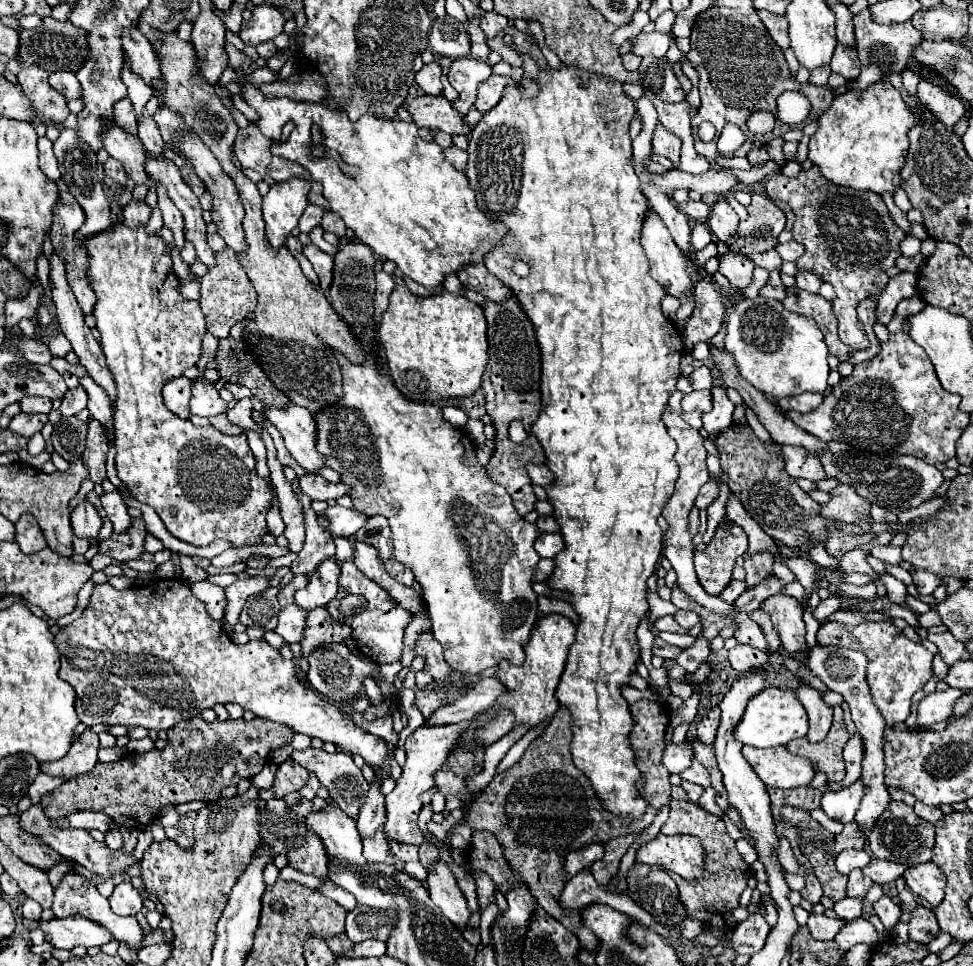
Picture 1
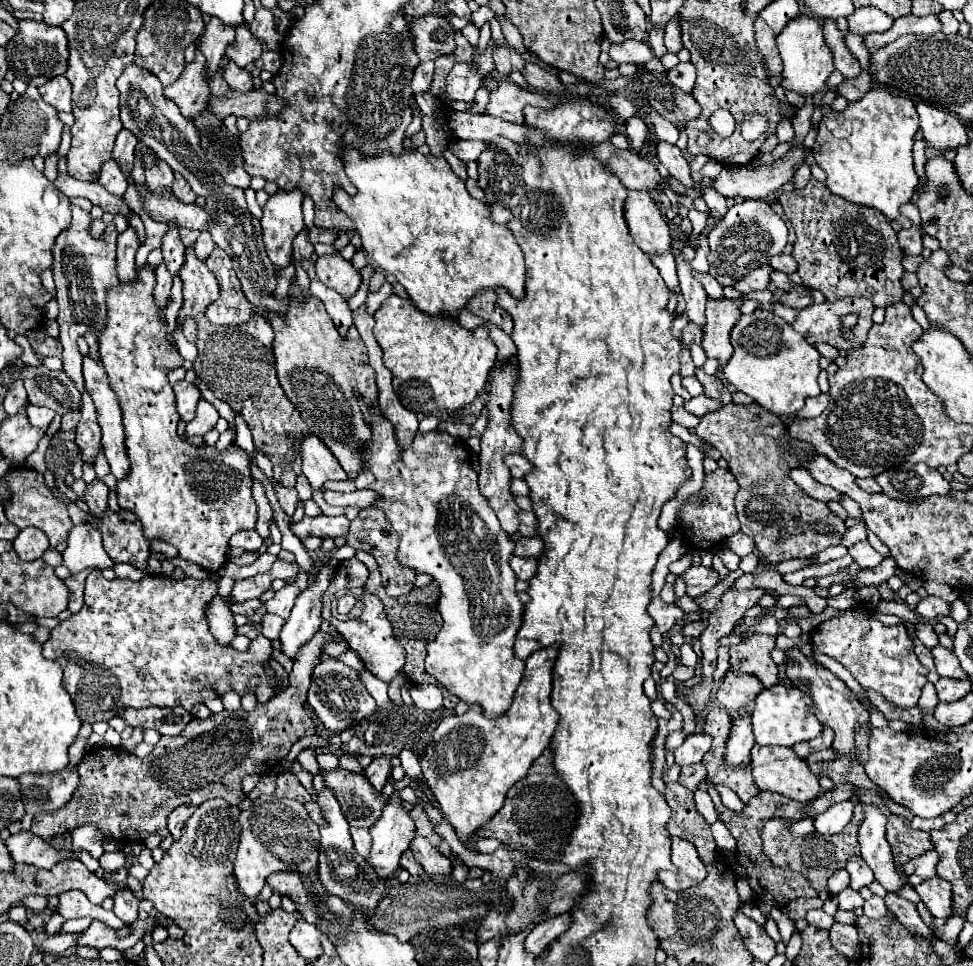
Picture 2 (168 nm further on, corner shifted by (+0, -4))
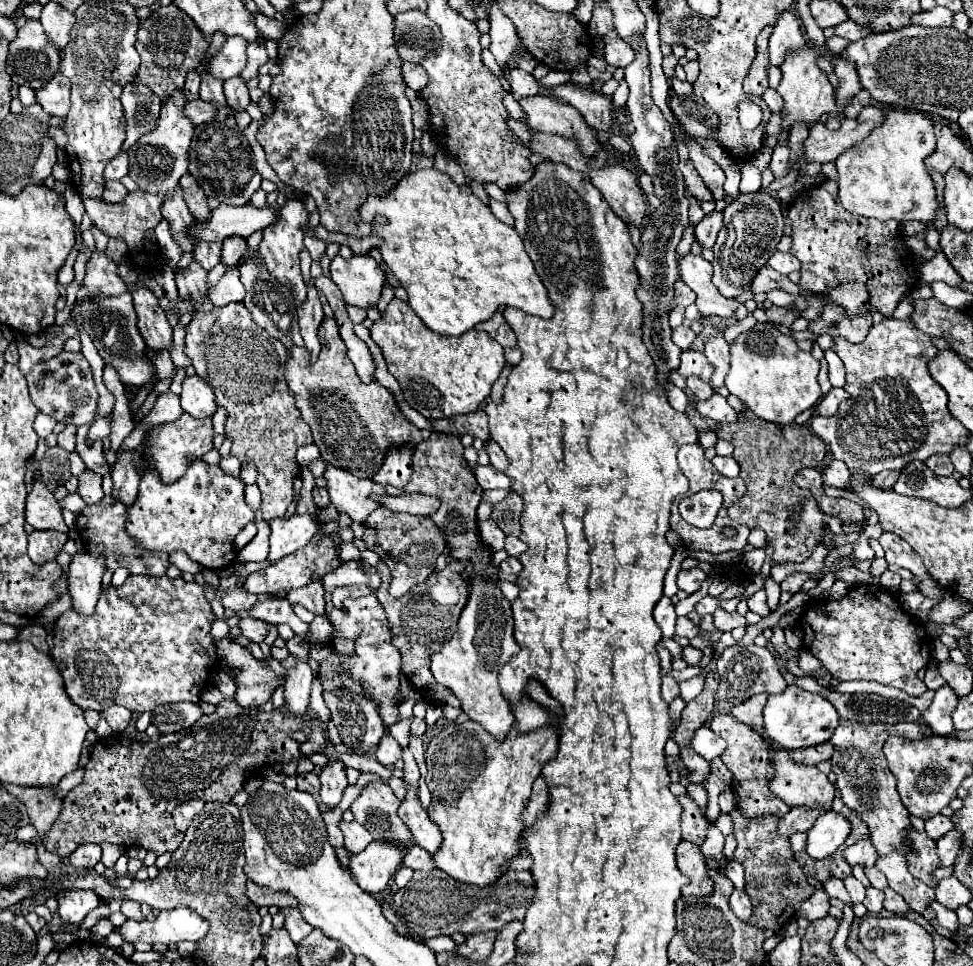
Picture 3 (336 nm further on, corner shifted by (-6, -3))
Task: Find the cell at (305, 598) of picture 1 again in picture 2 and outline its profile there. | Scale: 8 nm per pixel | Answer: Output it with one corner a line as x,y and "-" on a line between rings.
331,562
321,564
317,574
311,578
311,584
307,586
307,590
303,590
297,596
291,616
287,618
283,632
279,636
283,654
287,654
289,658
295,658
297,650
305,642
309,642
313,634
319,630
319,624
323,620
321,618
321,606
323,606
321,596
329,588
331,580
335,578
335,572
337,572
337,564
331,564

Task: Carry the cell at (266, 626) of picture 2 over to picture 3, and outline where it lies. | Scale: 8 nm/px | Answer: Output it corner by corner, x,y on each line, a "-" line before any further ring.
241,619
239,621
239,629
241,629
241,635
247,637
249,641
255,641
255,643
261,643
267,635
267,623
261,623
259,619

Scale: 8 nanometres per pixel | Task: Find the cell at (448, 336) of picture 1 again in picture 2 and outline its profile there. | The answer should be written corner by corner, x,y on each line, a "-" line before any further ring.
389,296
375,312
373,334
383,348
383,362
393,374
393,388
401,404
415,414
429,414
435,408
457,410
471,404
485,388
489,370
497,360
497,348
487,328
473,332
447,314
429,316
409,298

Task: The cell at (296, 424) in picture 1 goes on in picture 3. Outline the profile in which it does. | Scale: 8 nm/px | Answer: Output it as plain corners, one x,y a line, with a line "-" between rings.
327,465
325,471
327,489
331,495
331,503
345,515
349,515
357,523
365,523
367,517
381,507
381,503
371,499
371,493
387,495
385,487
369,481
349,475
347,471
341,471
333,465

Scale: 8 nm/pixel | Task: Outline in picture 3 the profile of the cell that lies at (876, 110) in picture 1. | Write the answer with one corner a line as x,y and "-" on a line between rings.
885,111
885,123
873,133
845,151
837,161
839,199
843,207
861,217
879,221
895,219
899,223
919,221
929,225
935,221
939,201
935,183
925,167
925,157
935,149
933,123
921,111

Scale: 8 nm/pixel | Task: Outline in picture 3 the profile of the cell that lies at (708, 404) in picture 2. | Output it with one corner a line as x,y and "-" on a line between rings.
715,393
707,401
699,401
697,403
697,413
701,413
703,417
709,417
713,421
719,421
719,423
723,423
723,421
725,423
735,423
737,421
737,413
727,403
727,399
719,393

